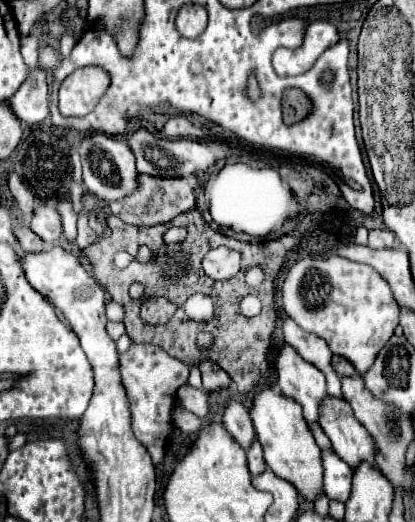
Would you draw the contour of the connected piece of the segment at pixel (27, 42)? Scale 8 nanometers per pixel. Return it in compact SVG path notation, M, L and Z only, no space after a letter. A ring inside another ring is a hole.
M31 36L21 38L20 51L29 68L37 66L37 60L34 58L34 39L36 38Z

